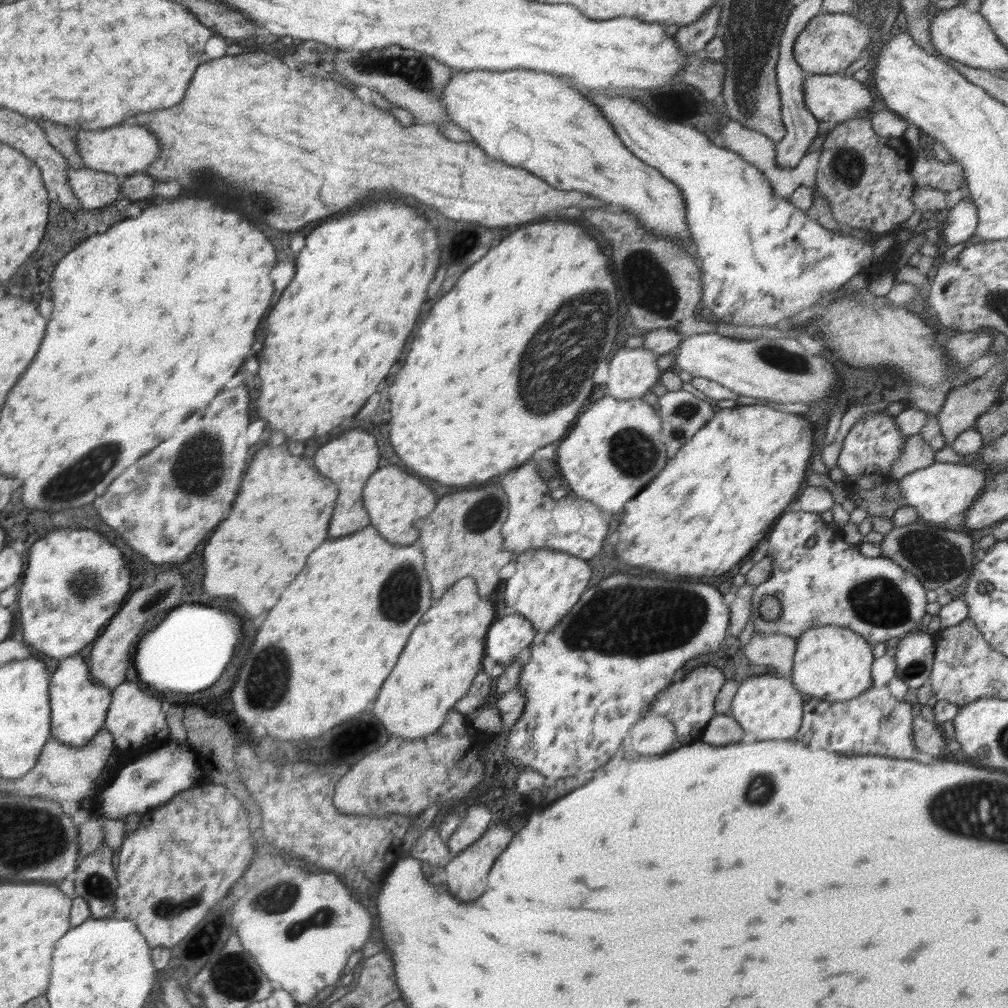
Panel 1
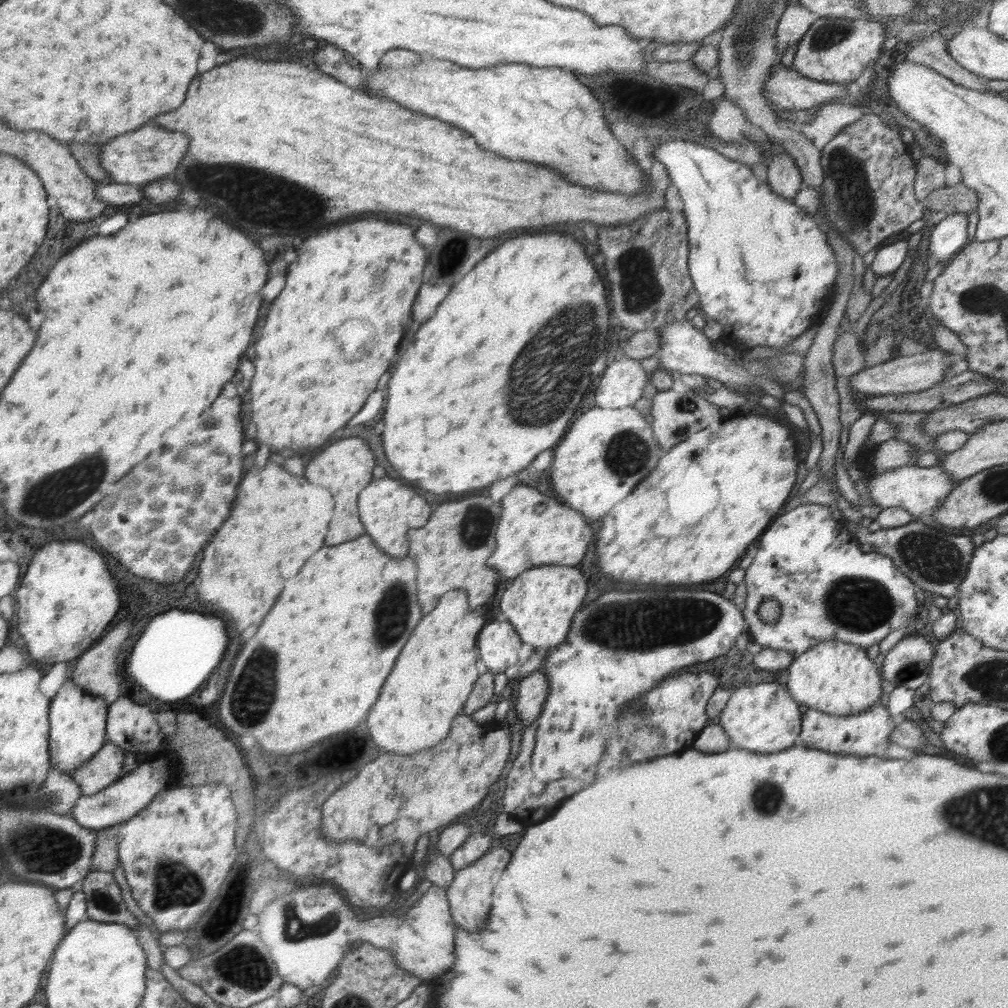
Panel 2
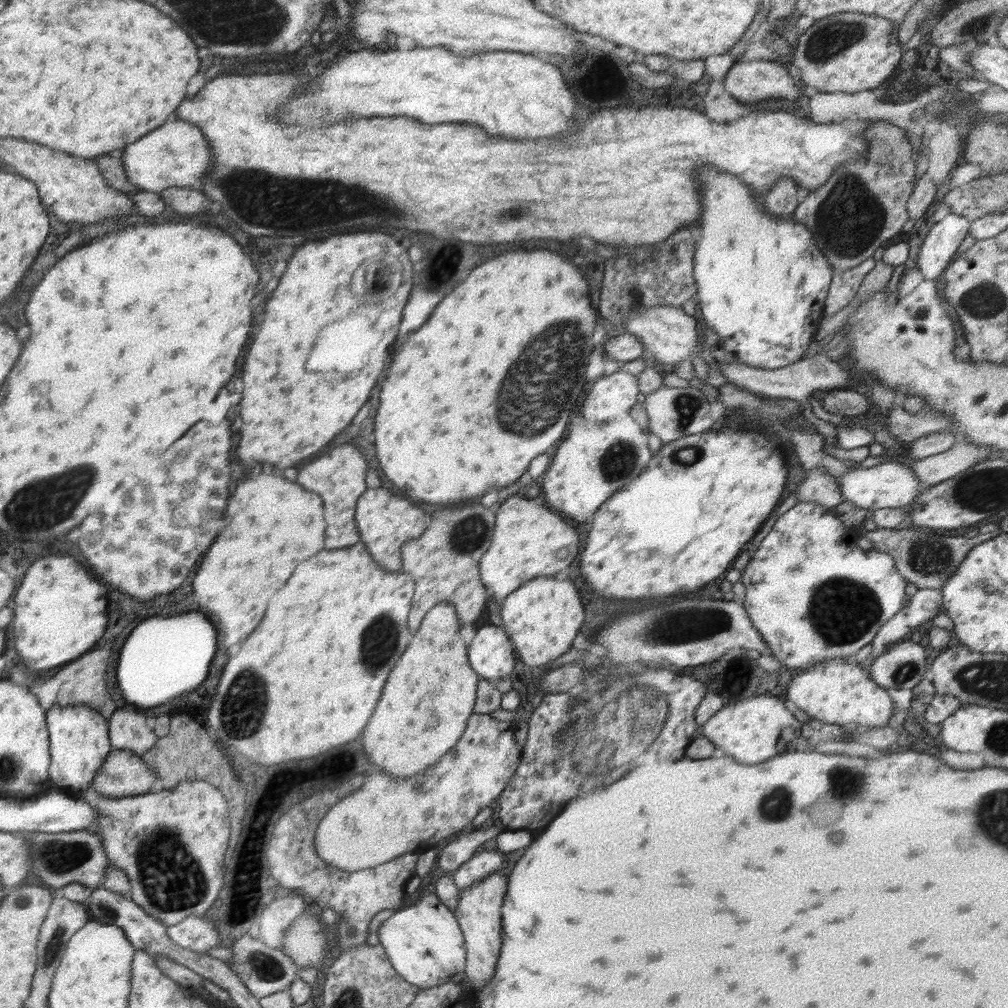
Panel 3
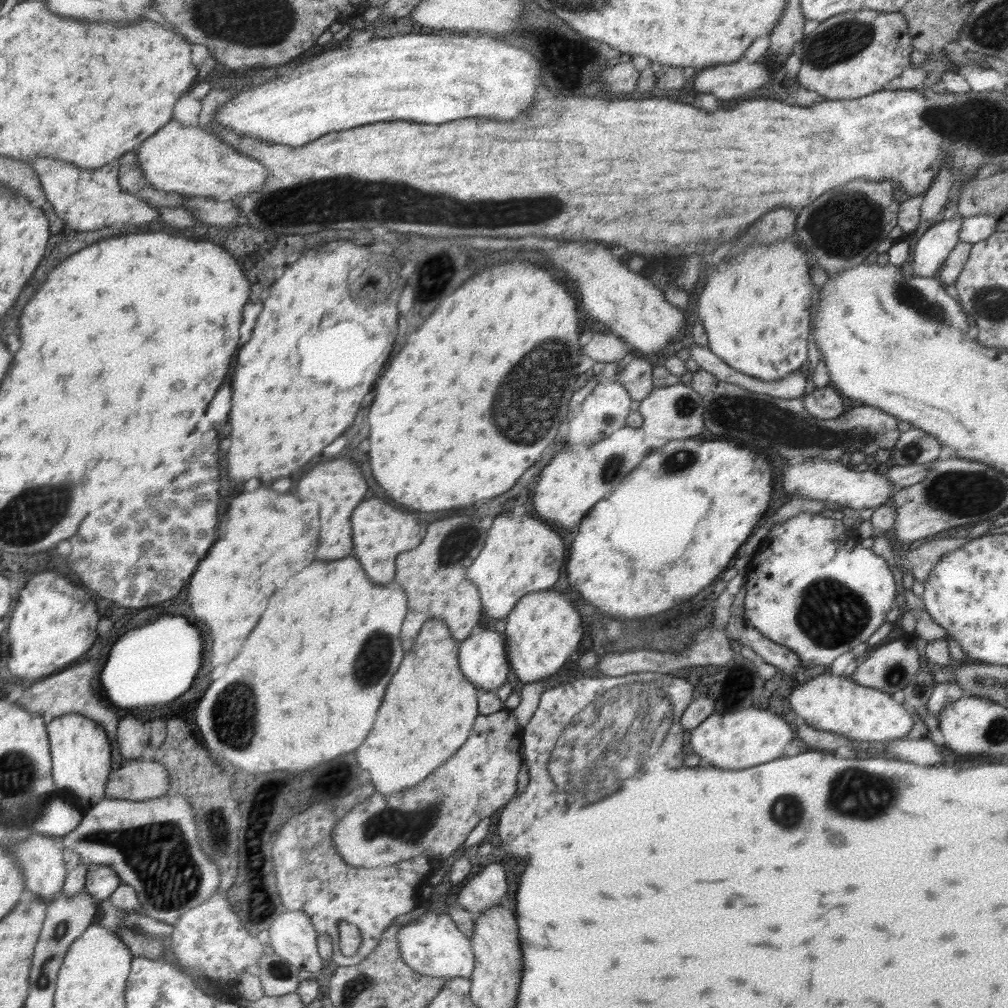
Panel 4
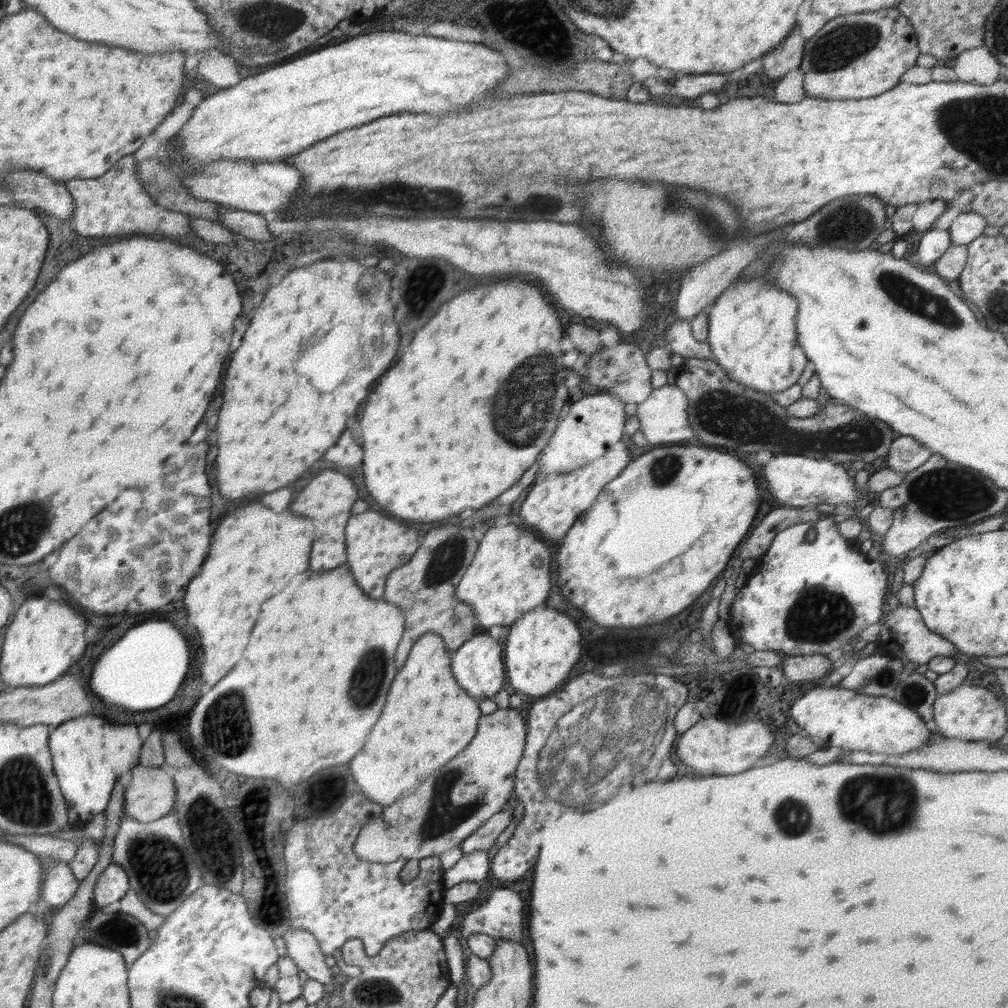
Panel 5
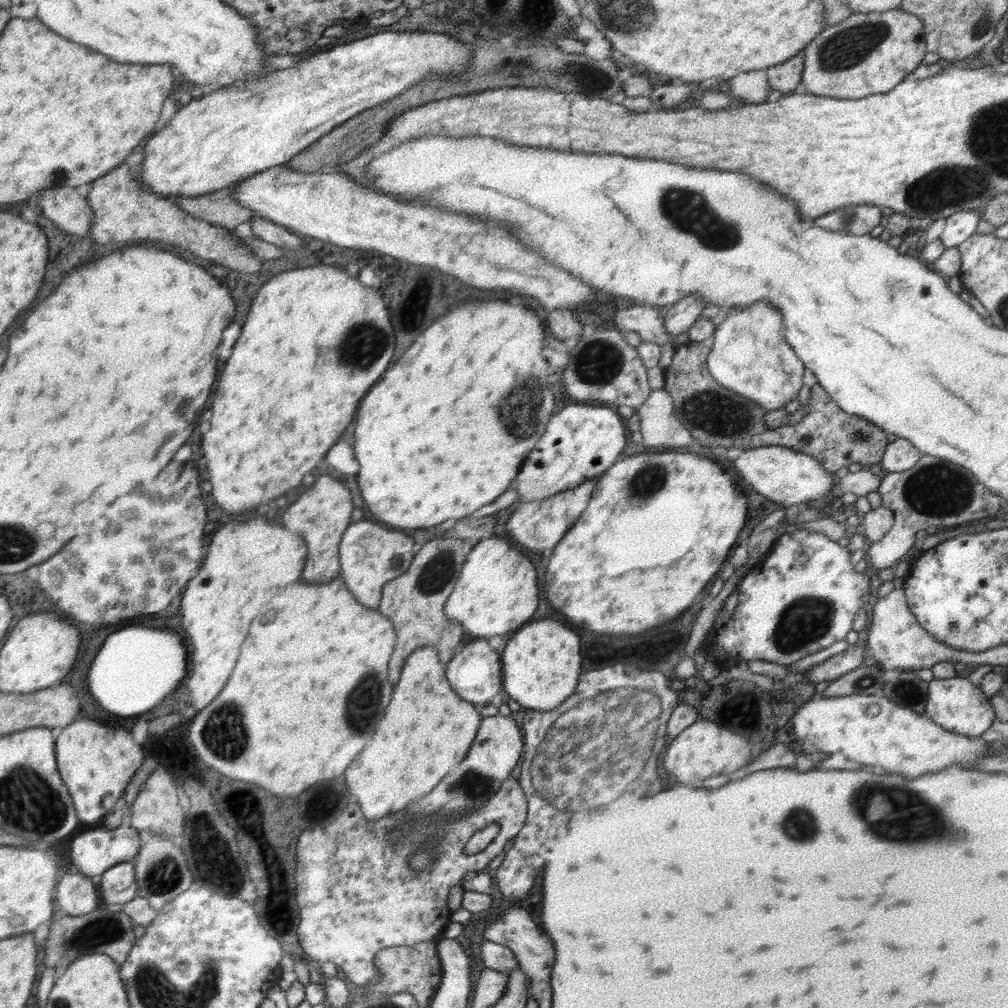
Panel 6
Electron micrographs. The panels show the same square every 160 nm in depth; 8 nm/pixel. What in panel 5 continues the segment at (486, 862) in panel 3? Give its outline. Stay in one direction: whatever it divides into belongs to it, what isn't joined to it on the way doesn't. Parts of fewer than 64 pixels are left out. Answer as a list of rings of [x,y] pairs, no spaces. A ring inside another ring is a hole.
[[[506,886],[494,888],[484,902],[474,905],[465,914],[462,924],[462,938],[474,933],[484,933],[494,938],[502,937],[522,942],[522,913],[524,902],[520,895]]]

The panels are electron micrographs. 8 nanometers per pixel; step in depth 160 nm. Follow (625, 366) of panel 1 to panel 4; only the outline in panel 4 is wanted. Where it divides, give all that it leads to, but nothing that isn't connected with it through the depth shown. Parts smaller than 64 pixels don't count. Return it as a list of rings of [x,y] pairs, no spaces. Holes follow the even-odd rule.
[[[603,379],[594,387],[591,394],[588,394],[584,399],[576,417],[565,427],[565,447],[588,446],[601,441],[604,437],[610,436],[610,434],[614,434],[616,430],[624,428],[625,420],[631,411],[630,402],[632,402],[632,399],[623,384],[620,384],[615,379]]]

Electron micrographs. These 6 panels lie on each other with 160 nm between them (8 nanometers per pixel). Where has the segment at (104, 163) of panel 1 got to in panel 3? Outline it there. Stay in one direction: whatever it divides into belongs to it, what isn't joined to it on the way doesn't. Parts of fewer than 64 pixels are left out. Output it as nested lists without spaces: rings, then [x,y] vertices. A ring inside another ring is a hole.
[[[176,119],[167,120],[138,141],[127,144],[123,148],[122,162],[130,184],[142,191],[159,193],[171,187],[197,188],[199,180],[207,175],[213,165],[213,154],[210,142],[199,126]]]

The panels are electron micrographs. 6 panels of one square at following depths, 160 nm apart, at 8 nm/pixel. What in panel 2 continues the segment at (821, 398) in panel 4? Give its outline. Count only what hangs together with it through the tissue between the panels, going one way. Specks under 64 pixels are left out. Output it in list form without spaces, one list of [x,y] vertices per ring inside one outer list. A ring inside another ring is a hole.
[[[964,371],[963,373],[949,376],[936,386],[922,392],[909,392],[904,395],[875,395],[872,399],[868,399],[867,405],[868,410],[879,410],[880,412],[900,412],[904,410],[928,412],[940,408],[948,408],[949,406],[966,402],[966,400],[972,398],[989,395],[990,393],[994,393],[997,388],[999,388],[999,382],[997,380],[974,371]]]

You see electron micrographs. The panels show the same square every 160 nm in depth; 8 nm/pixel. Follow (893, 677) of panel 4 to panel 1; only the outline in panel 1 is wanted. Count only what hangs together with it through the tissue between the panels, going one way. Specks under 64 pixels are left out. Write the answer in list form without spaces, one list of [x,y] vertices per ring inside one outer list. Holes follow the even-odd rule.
[[[912,632],[898,642],[895,654],[896,677],[901,678],[910,688],[920,688],[929,678],[935,653],[934,635]]]

